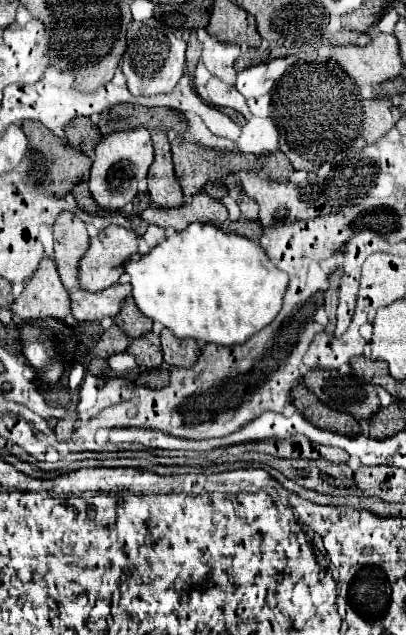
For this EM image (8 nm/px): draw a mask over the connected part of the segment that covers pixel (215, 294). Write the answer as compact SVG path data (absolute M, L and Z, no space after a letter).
M192 222L186 230L152 248L150 254L140 260L126 262L126 274L130 276L130 284L134 288L134 302L144 316L172 330L176 338L192 338L220 346L242 344L268 326L278 316L288 288L288 274L278 270L268 260L260 244L238 234L226 234L204 222Z

